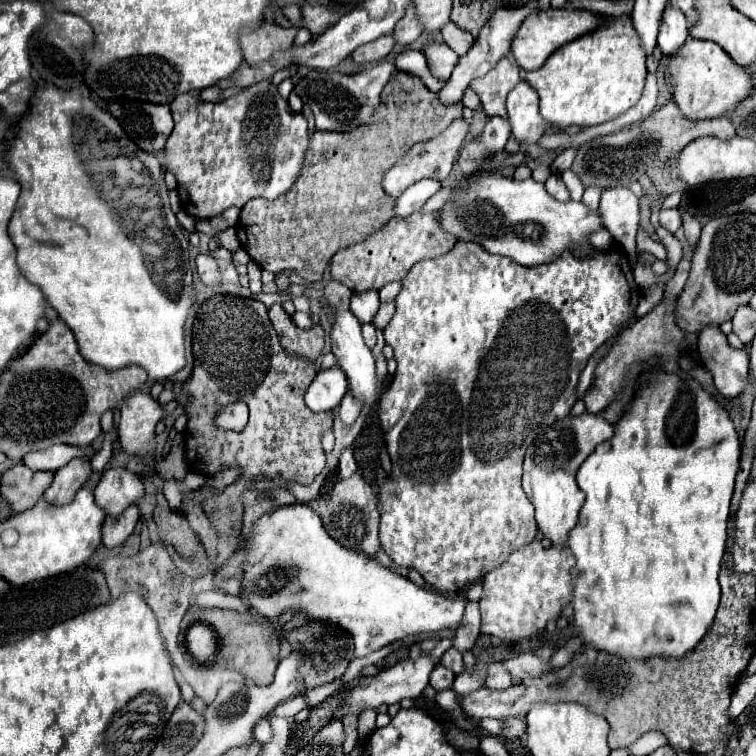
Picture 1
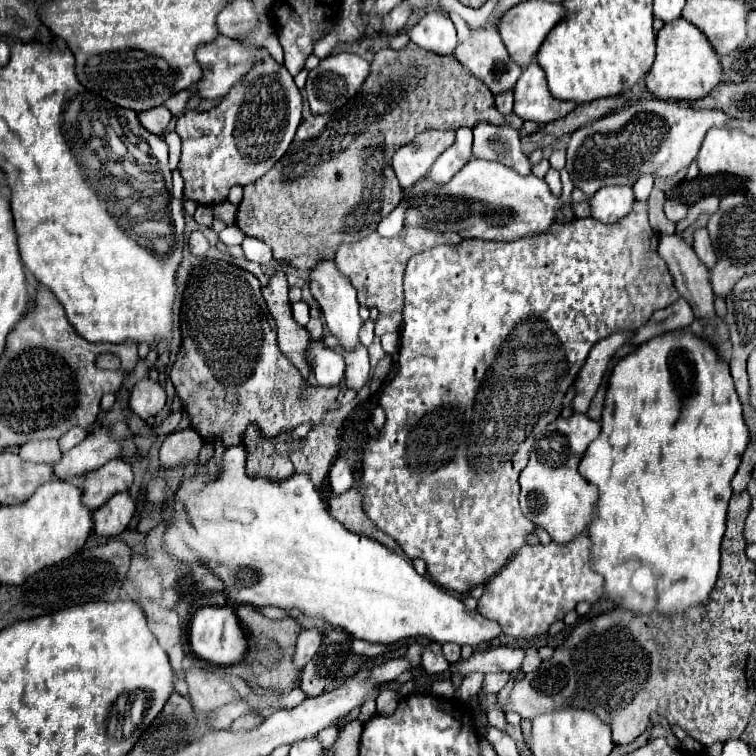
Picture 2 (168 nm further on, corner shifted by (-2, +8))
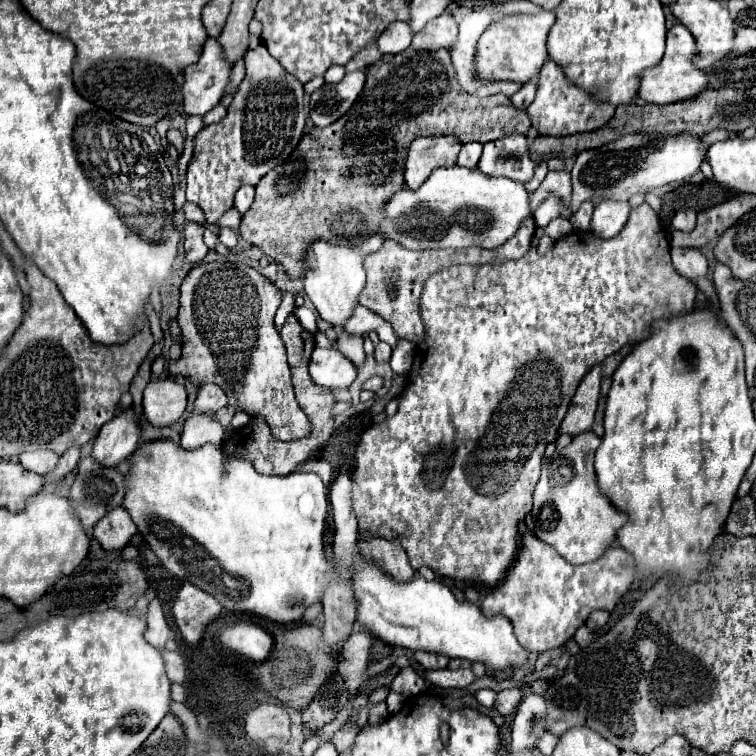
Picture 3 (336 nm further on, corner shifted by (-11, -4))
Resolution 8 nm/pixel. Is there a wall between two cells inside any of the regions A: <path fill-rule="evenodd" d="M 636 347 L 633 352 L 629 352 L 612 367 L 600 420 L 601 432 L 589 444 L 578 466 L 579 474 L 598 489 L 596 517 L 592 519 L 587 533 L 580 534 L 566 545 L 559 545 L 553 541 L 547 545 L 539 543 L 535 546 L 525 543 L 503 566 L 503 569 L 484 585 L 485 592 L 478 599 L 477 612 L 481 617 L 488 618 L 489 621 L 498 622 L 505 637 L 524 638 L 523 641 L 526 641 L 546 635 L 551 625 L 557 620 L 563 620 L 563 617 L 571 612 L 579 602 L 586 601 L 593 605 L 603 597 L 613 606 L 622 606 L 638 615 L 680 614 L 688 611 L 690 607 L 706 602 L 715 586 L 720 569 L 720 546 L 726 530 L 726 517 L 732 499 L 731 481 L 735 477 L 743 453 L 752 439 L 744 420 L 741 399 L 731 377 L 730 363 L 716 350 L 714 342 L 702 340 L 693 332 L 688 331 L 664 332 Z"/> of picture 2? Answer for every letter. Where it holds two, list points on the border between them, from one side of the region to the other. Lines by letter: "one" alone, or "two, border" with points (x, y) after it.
A: two, border (587, 532), (591, 543), (591, 567), (603, 577), (604, 596)

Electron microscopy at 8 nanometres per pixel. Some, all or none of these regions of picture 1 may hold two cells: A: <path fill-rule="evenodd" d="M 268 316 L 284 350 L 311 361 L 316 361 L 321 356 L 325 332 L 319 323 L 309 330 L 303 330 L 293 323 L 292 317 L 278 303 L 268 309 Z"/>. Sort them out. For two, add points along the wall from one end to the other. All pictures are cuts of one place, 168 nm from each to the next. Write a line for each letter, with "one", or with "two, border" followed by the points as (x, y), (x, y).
A: one

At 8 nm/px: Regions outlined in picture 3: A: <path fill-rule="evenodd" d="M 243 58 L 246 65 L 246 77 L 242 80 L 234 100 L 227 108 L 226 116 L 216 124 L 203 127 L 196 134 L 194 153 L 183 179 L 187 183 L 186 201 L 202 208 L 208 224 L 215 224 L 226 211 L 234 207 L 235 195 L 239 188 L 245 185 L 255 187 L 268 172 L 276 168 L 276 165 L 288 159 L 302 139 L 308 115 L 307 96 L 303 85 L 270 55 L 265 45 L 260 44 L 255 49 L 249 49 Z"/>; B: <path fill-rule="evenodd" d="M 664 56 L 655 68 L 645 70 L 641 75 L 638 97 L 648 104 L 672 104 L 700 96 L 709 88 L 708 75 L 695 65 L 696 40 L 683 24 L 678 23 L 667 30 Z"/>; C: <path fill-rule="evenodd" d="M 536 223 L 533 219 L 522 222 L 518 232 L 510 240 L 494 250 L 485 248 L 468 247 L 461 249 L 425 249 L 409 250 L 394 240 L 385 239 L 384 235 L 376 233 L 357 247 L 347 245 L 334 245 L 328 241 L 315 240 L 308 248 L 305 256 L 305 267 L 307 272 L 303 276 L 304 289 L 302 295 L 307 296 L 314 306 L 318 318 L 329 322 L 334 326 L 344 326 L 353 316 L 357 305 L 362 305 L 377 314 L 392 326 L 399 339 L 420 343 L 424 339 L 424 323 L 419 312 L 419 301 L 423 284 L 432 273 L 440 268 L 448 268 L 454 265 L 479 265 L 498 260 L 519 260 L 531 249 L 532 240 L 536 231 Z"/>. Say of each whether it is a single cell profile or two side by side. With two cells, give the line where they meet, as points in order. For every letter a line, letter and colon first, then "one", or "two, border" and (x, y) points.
A: one
B: one
C: two, border (384, 241), (377, 250), (369, 253), (362, 260), (366, 280), (358, 297), (359, 304)

